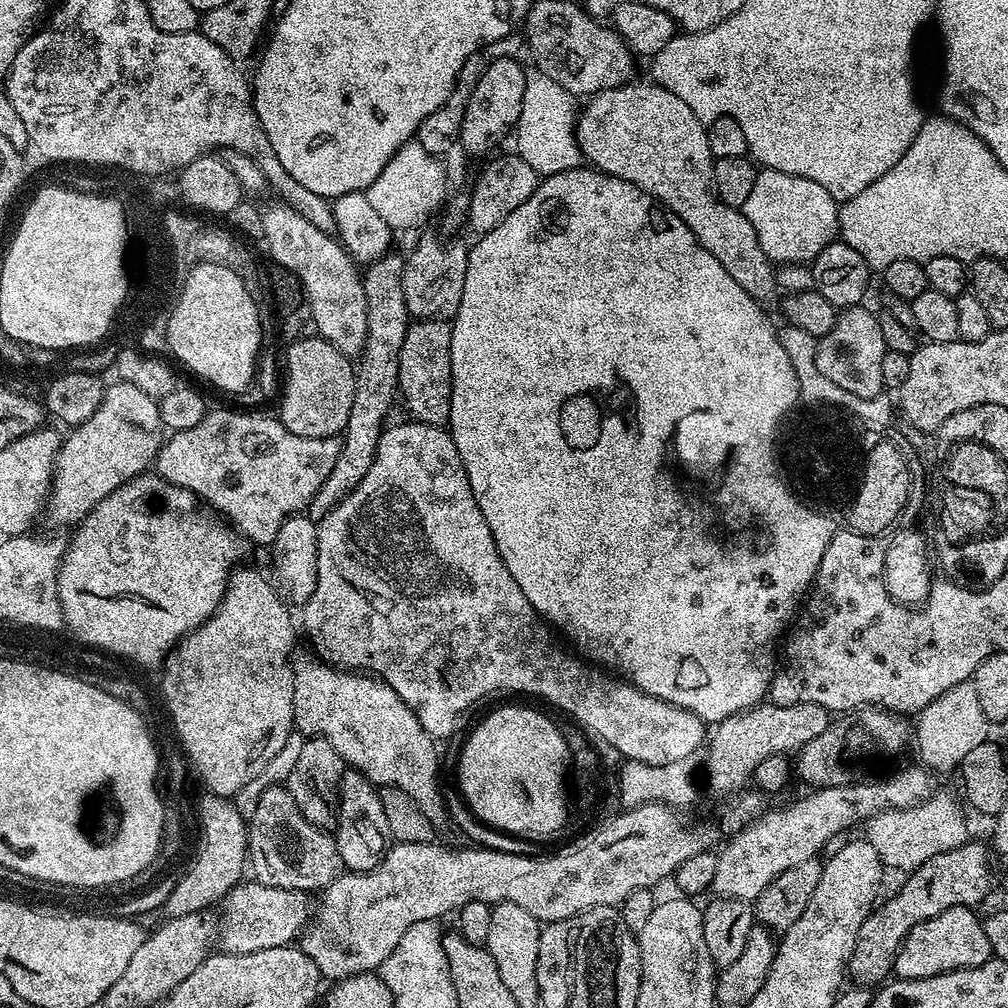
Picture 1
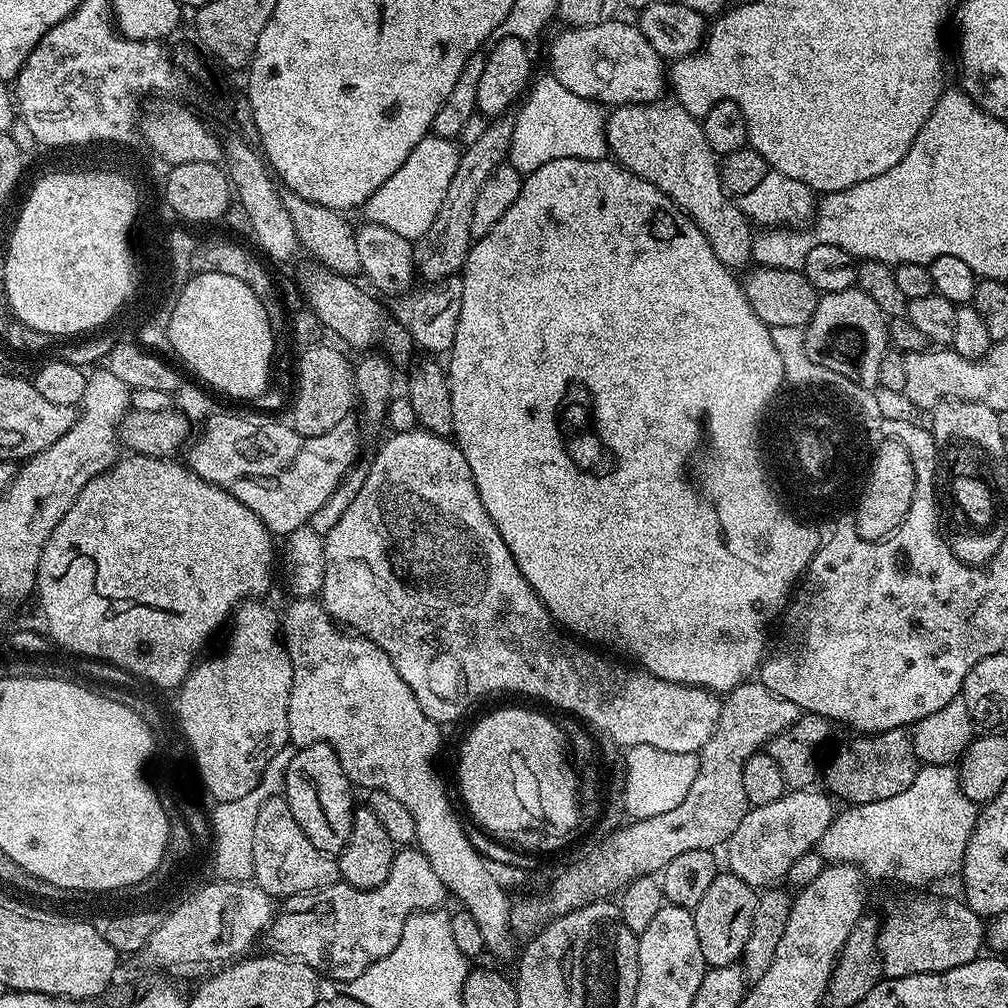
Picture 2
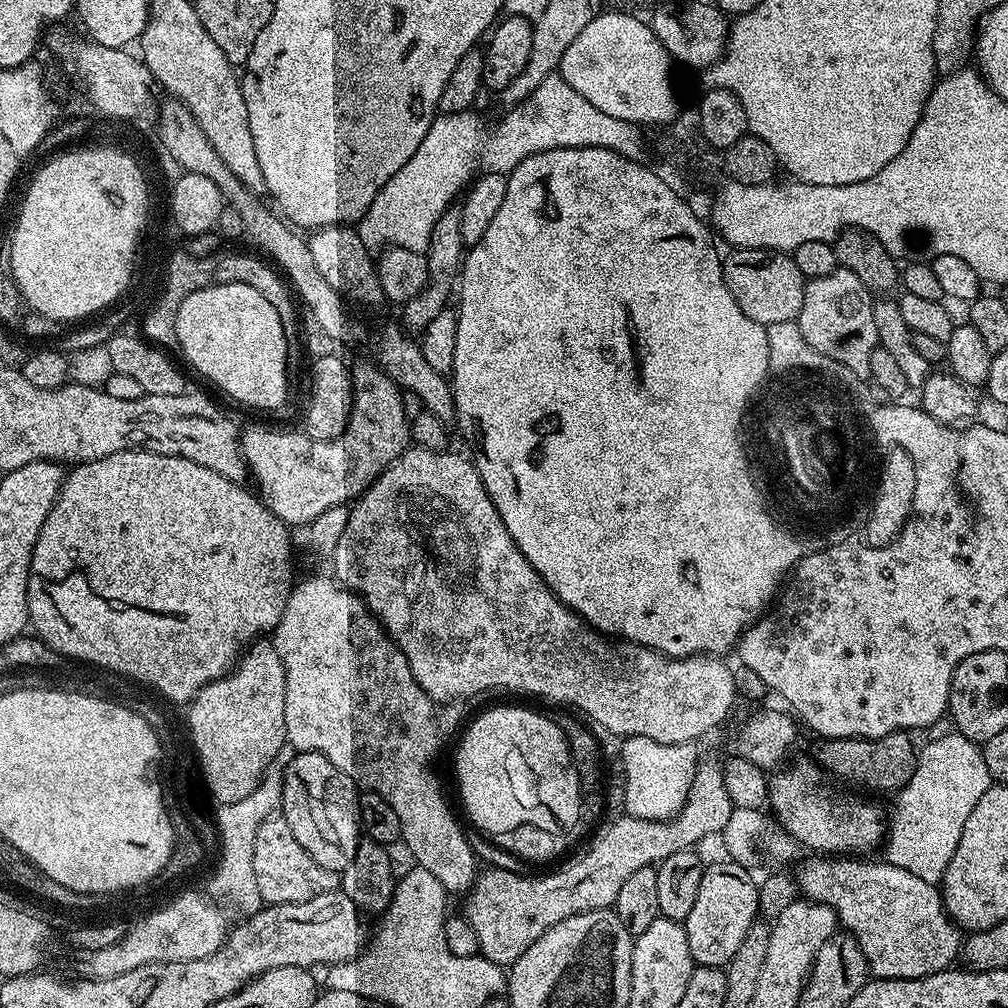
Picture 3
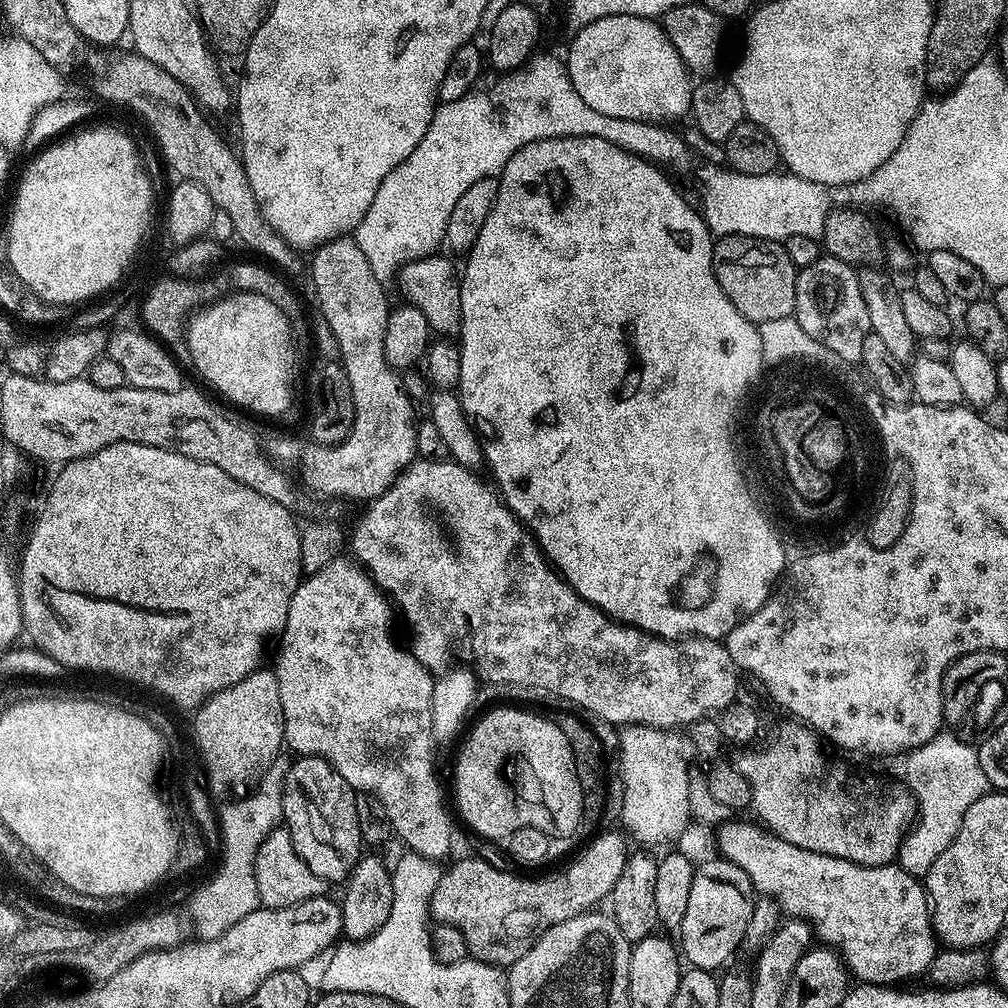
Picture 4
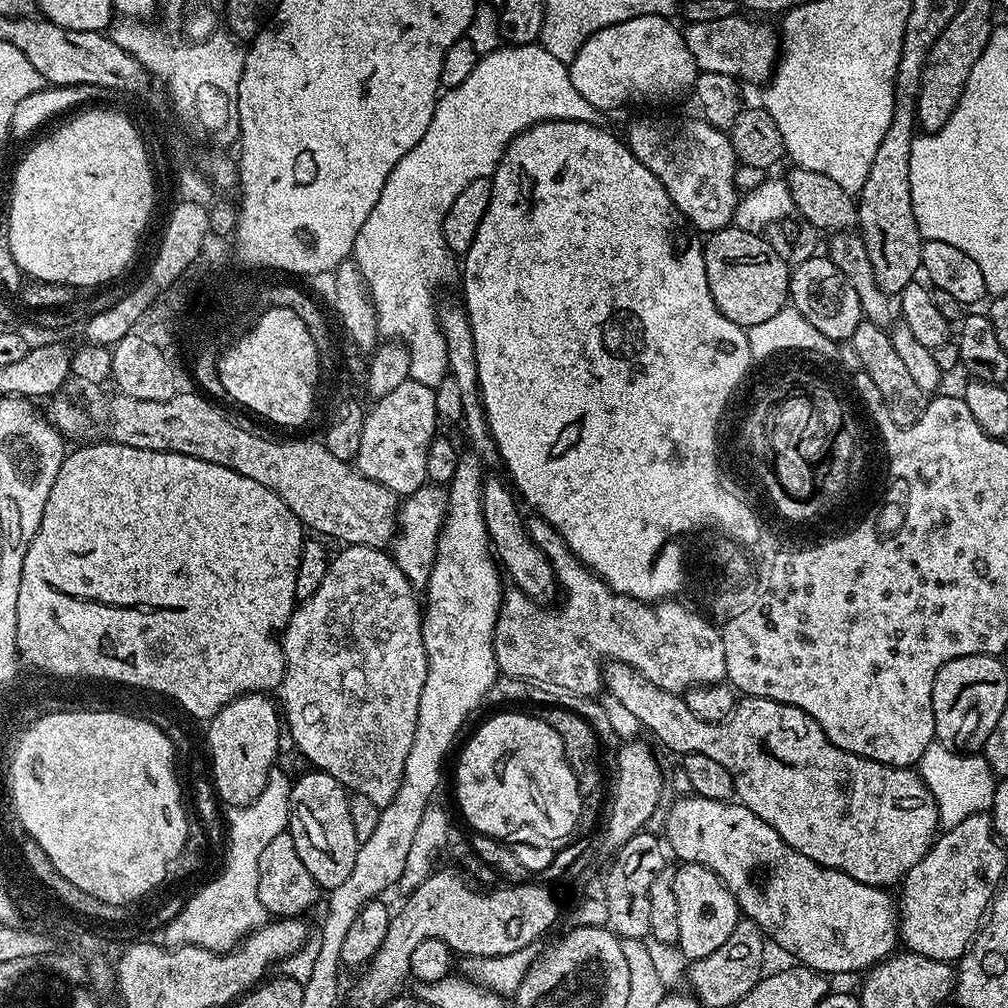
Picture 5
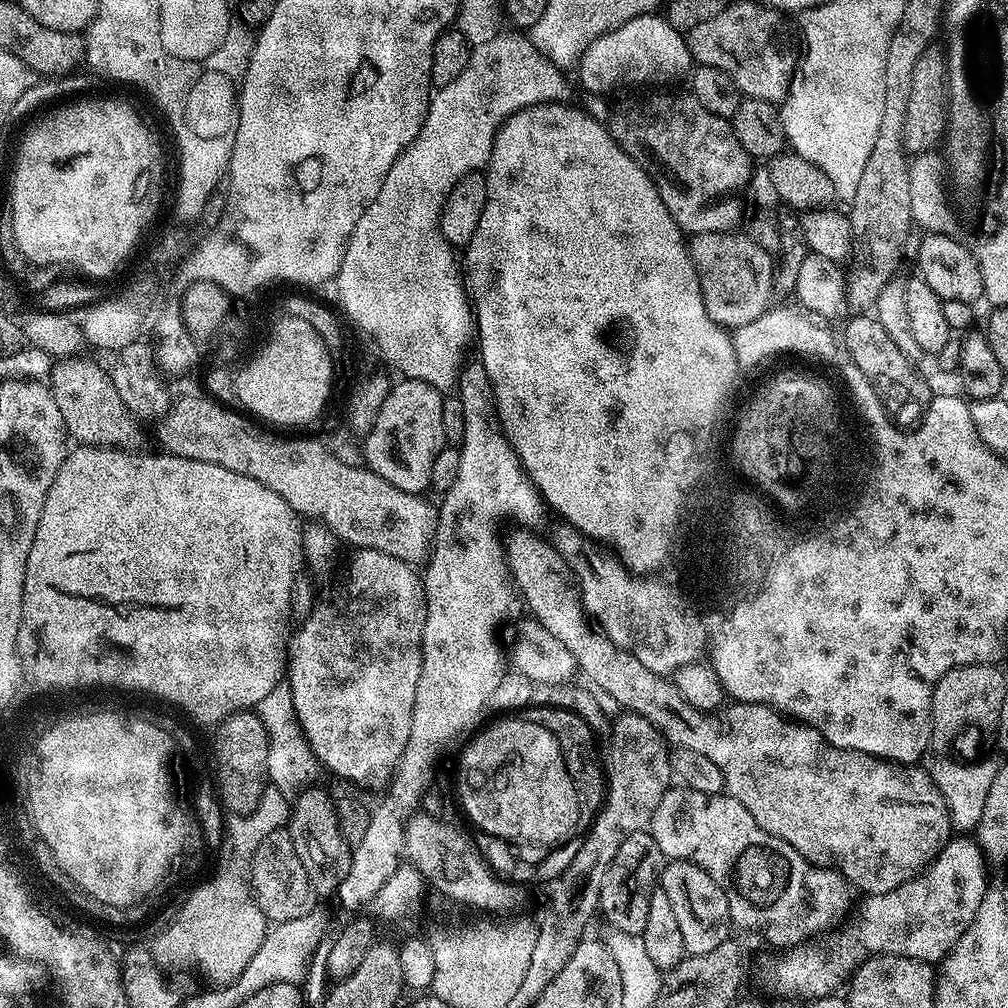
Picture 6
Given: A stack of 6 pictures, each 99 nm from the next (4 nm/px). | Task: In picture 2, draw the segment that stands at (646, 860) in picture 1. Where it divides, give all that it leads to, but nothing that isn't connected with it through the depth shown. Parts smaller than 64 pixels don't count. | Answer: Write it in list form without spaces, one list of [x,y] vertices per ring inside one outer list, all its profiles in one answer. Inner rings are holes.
[[[404,846],[399,849],[392,863],[392,869],[390,874],[386,878],[386,882],[382,882],[382,886],[377,888],[371,888],[370,890],[362,890],[361,888],[355,888],[349,884],[343,882],[338,884],[332,884],[329,888],[323,888],[317,892],[307,892],[301,896],[289,896],[283,901],[285,912],[282,911],[273,919],[270,927],[266,932],[266,939],[268,938],[268,944],[273,953],[285,958],[299,958],[308,964],[317,974],[324,974],[328,972],[328,976],[332,980],[337,982],[343,982],[346,980],[353,980],[358,978],[358,974],[362,974],[368,967],[374,962],[378,962],[382,958],[386,958],[386,954],[390,954],[390,950],[394,950],[394,946],[398,946],[398,938],[402,938],[402,926],[406,923],[415,912],[430,912],[441,907],[440,904],[446,897],[446,889],[442,878],[438,878],[438,874],[434,874],[434,866],[430,866],[430,862],[426,862],[426,858],[415,847]]]

